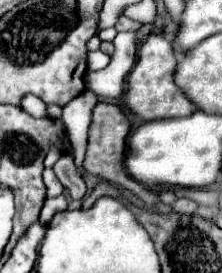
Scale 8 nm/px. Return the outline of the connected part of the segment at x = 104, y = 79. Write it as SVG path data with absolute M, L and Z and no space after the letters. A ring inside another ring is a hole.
M118 32L114 38L116 52L112 54L112 62L100 72L88 72L84 78L86 88L104 98L120 98L126 90L126 78L136 62L136 44L136 32Z

